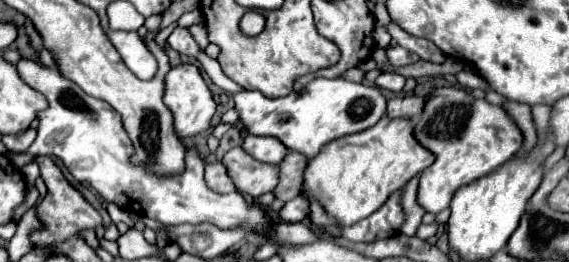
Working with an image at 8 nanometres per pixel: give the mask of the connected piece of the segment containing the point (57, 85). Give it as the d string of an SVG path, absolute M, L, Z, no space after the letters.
M21 60L17 64L21 78L37 92L47 98L47 108L37 112L37 138L25 150L33 156L57 156L71 176L77 182L91 184L105 202L115 202L123 210L143 214L153 218L165 226L177 224L201 224L209 222L219 228L235 228L245 226L253 228L261 234L269 232L271 220L265 210L259 206L249 206L243 196L233 194L217 194L207 188L203 180L203 166L199 152L195 148L185 146L185 170L177 176L159 176L145 168L145 164L133 164L133 144L121 124L121 116L105 104L105 100L97 100L85 94L77 84L69 82L57 70L45 68L33 60Z

